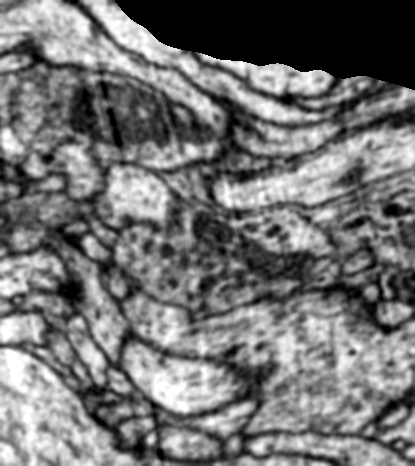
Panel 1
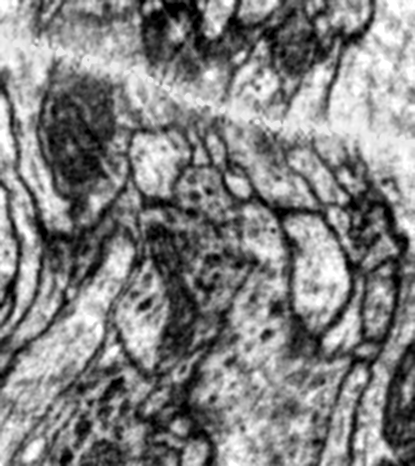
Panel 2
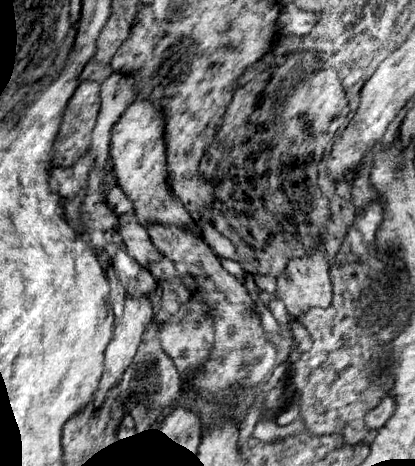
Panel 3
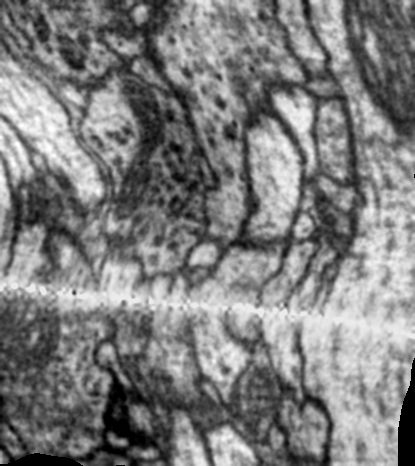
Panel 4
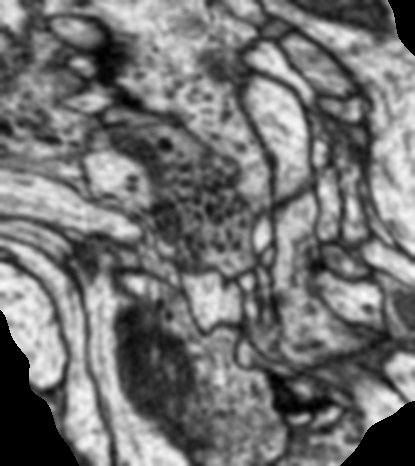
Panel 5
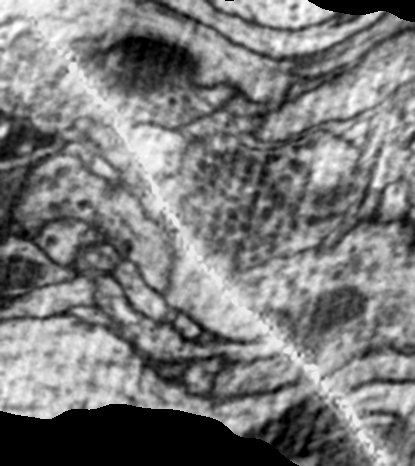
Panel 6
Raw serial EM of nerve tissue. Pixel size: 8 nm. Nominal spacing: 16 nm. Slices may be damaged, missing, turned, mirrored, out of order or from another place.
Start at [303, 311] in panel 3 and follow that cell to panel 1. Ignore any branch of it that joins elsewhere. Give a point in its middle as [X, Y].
[131, 192]

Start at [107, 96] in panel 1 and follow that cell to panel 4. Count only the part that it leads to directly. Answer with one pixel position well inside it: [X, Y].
[58, 396]

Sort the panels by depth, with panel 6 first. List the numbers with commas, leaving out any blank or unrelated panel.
6, 3, 5, 4, 2, 1

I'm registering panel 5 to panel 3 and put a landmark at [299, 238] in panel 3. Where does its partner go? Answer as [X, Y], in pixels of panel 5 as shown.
[194, 257]

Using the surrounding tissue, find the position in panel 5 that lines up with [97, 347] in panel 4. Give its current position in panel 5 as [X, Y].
[234, 352]

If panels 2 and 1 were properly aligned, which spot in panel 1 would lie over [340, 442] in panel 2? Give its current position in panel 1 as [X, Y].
[330, 448]

